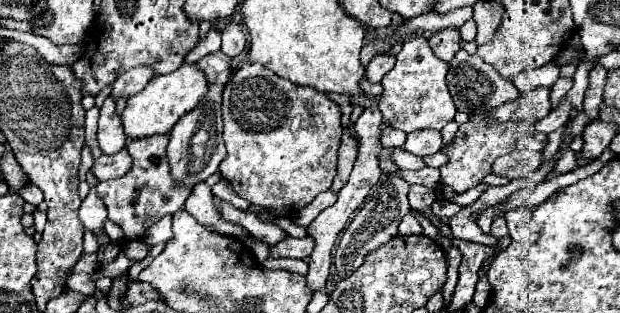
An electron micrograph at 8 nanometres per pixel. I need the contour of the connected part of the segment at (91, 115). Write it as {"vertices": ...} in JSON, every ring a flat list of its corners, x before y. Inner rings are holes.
{"vertices":[[94,105,92,109,86,111,86,145,92,149,94,159,100,157,100,149,98,149,98,141,96,141,96,123,98,123,98,107]]}

